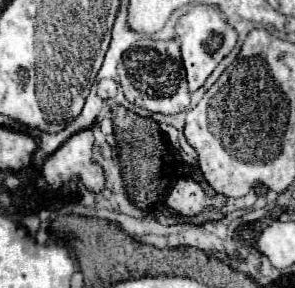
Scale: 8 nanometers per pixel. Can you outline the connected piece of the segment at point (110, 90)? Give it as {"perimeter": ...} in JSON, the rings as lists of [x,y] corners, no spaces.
{"perimeter":[[[101,80],[97,84],[97,96],[107,100],[107,98],[113,98],[117,94],[117,84],[113,80]]]}

